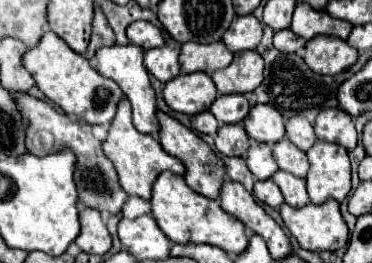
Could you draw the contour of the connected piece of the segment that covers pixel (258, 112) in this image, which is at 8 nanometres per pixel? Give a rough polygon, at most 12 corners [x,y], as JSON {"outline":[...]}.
{"outline":[[256,104],[244,118],[250,138],[274,144],[286,136],[282,114]]}

